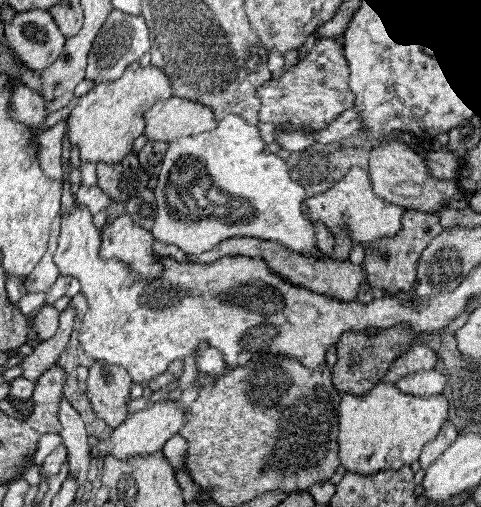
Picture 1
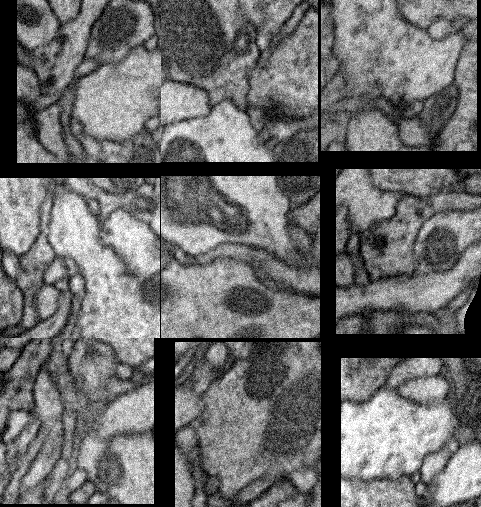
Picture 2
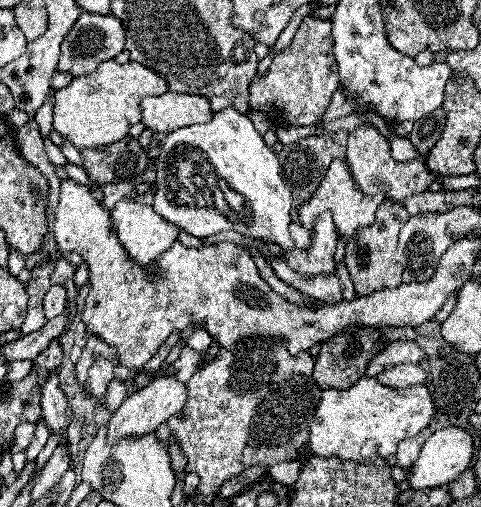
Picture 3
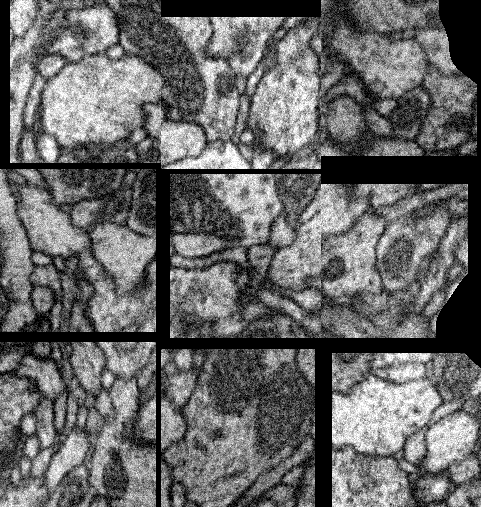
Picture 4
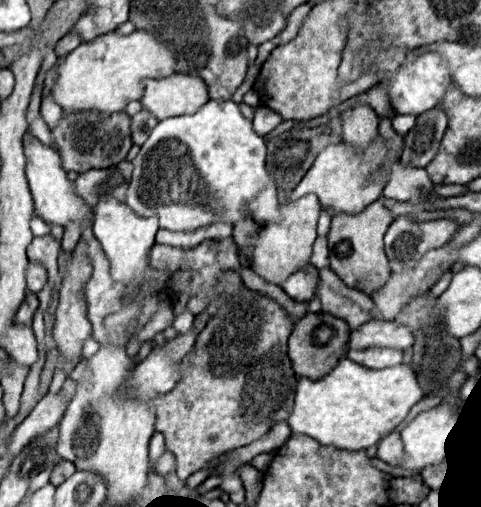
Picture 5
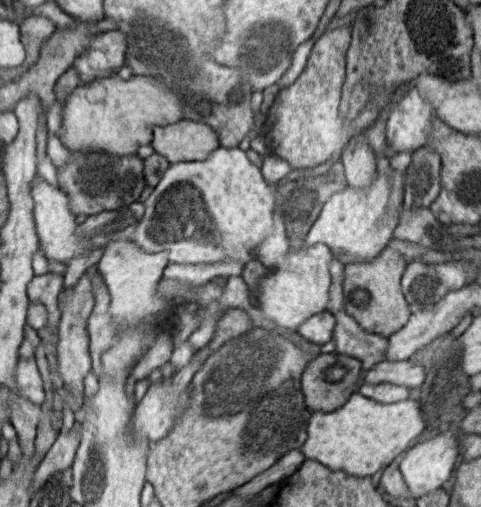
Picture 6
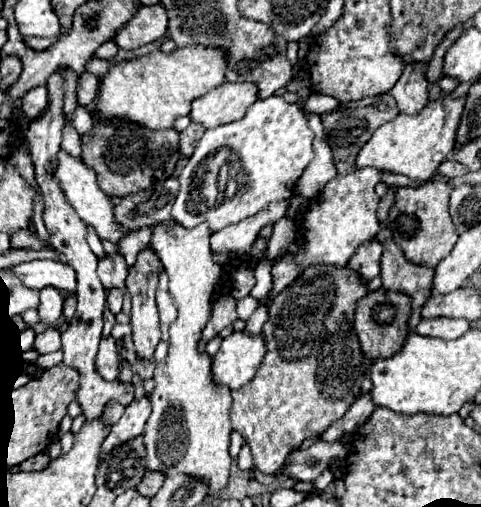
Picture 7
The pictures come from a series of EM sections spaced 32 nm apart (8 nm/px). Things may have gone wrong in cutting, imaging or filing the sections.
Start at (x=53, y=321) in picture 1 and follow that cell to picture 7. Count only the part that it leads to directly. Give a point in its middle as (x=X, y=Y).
(x=116, y=298)

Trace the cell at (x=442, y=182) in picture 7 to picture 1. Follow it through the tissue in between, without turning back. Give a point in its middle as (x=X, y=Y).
(x=392, y=266)

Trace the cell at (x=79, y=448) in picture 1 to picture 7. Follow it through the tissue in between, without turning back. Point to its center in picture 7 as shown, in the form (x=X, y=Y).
(x=107, y=360)

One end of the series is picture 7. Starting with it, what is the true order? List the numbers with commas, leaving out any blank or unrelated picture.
7, 6, 5, 4, 3, 2, 1

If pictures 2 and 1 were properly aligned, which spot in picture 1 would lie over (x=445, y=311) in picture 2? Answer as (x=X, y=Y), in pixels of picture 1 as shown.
(x=448, y=330)

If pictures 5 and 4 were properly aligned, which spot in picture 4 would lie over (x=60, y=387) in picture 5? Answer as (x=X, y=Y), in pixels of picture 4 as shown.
(x=86, y=417)

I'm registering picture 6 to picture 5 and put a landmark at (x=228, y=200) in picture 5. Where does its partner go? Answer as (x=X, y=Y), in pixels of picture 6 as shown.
(x=239, y=244)

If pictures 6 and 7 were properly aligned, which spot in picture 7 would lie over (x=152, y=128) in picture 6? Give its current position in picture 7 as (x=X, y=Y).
(x=190, y=100)

